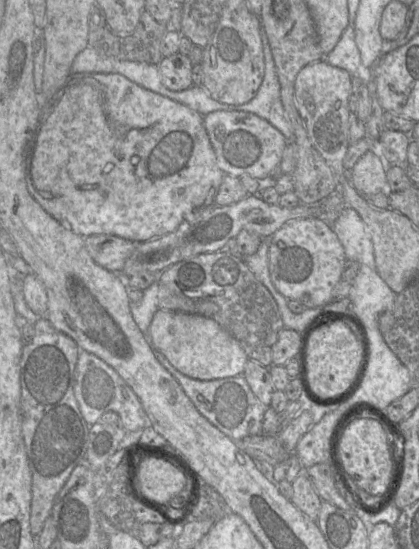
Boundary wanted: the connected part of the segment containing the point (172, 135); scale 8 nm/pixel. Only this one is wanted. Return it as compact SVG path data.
M73 73L50 98L41 101L38 134L26 161L26 184L32 197L41 207L74 233L90 235L115 235L134 243L146 242L175 231L185 220L212 208L225 173L217 164L216 154L203 123L195 110L170 98L145 89L125 76L116 73Z

